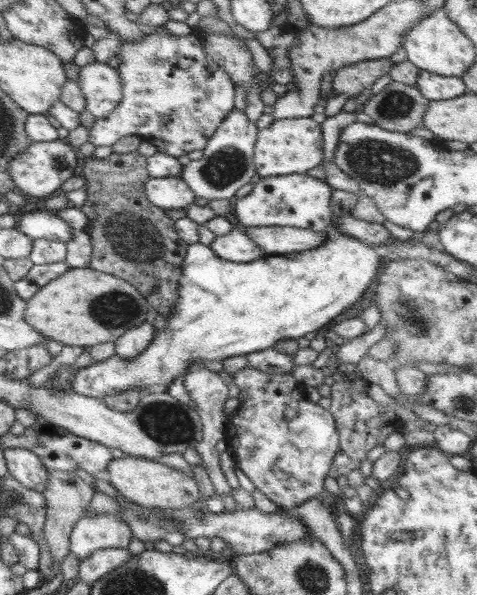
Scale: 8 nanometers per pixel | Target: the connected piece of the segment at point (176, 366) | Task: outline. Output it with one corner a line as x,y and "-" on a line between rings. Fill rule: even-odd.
330,224
326,228
328,241
323,246
286,255
269,255
245,263
224,260
208,246
190,244
178,280
178,303
166,327
155,329
154,339
138,357
124,359
114,355
80,368
69,378
72,379
69,390
102,399
104,396
122,394
126,390
168,387
173,380
184,376
198,360
222,361
230,356
244,356
266,350
282,339
298,339
318,330
362,298
385,262
372,246
361,244
339,231
334,224

